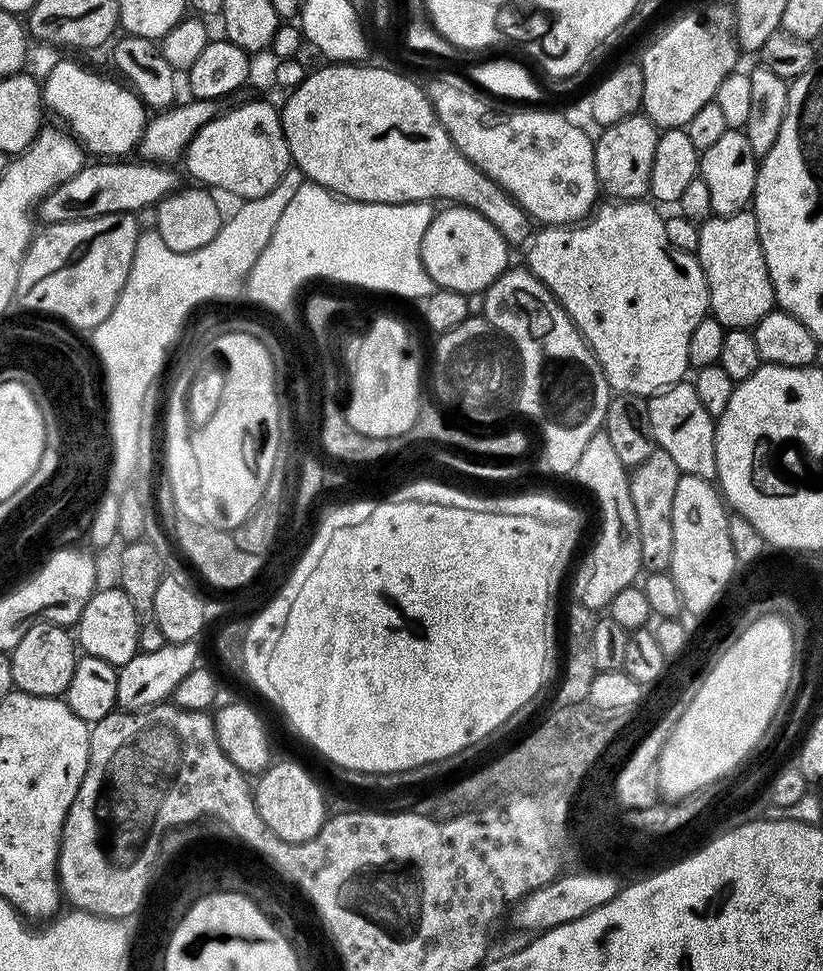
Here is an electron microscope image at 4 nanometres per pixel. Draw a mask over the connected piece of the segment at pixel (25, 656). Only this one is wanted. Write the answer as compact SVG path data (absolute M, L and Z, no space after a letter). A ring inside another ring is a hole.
M37 622L22 634L18 646L10 653L12 661L12 683L15 691L34 694L35 696L63 697L70 686L70 678L74 678L78 659L78 644L64 628L56 624Z

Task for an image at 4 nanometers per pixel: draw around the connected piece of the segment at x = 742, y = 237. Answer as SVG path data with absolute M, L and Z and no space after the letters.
M745 210L729 216L713 215L700 224L698 257L708 283L710 314L725 330L755 328L767 312L773 311L772 279L766 266L755 215Z

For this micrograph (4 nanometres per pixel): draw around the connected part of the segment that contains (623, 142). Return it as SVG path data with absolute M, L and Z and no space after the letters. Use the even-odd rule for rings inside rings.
M637 114L607 125L601 132L604 133L600 137L597 135L592 145L599 191L616 202L643 201L649 195L650 170L660 137L656 125L647 116Z

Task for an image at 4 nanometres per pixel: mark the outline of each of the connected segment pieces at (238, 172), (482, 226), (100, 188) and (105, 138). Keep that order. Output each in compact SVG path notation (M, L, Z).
M253 98L215 116L188 143L186 161L193 181L209 189L221 188L241 201L269 194L290 167L288 143L280 125L280 113L274 107Z
M463 206L437 211L422 238L420 257L437 289L465 294L483 293L509 267L508 245L498 230L480 212Z
M102 160L87 163L73 178L60 184L50 195L42 199L38 206L39 219L41 216L44 220L42 222L49 225L58 224L62 221L85 220L87 217L98 217L106 213L135 213L146 206L149 206L149 208L153 207L181 187L182 181L180 181L180 176L178 173L168 169L171 167L154 162L138 161L138 163L130 161Z
M62 58L48 77L42 80L42 104L57 116L80 141L85 153L96 158L124 158L140 143L144 132L146 109L139 96L123 83L99 76L68 58Z

